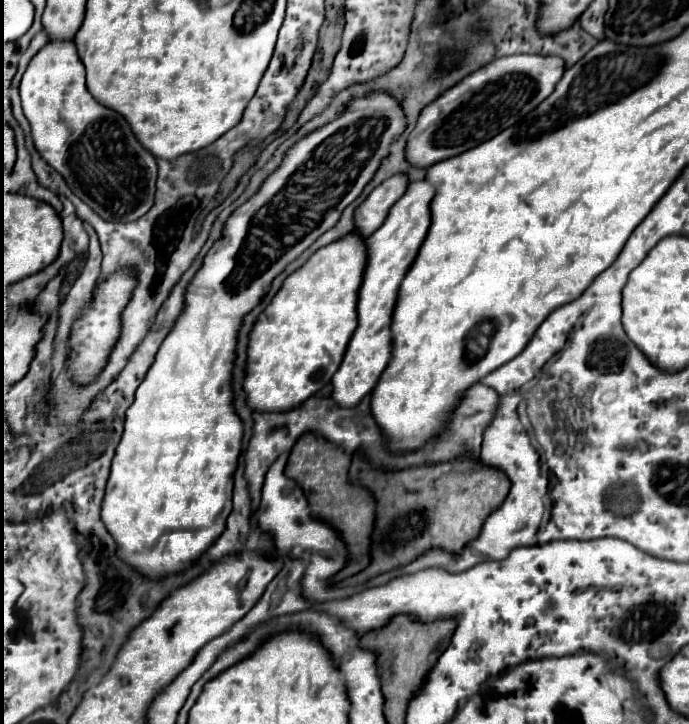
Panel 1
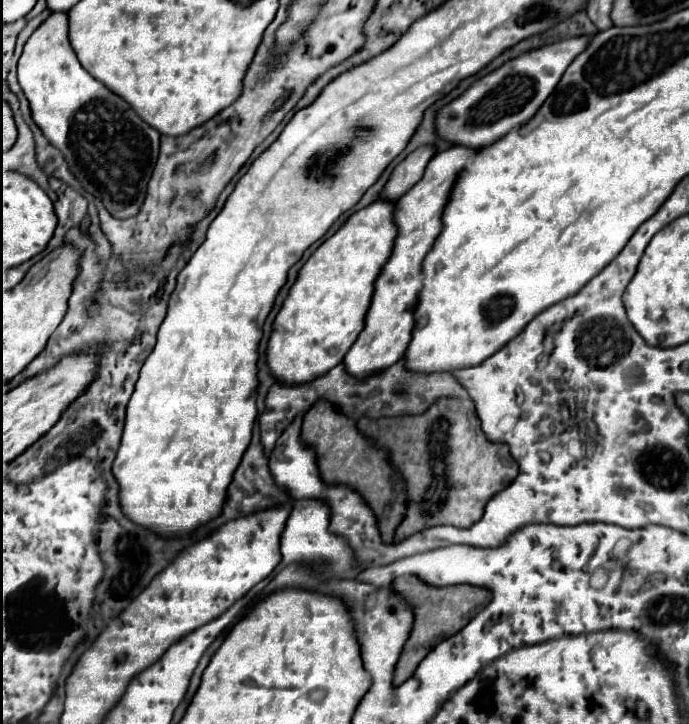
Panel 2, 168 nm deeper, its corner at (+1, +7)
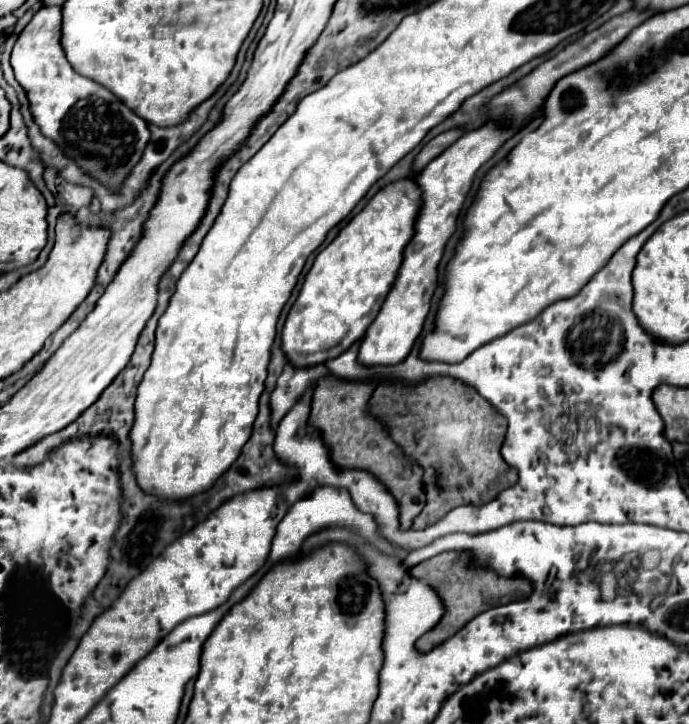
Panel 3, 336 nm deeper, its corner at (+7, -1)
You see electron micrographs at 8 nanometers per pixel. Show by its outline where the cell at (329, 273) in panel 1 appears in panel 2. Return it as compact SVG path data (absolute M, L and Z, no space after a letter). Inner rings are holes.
M375 199L371 205L355 211L335 235L315 249L309 261L301 267L299 279L291 287L289 297L285 299L273 323L273 333L267 347L267 363L277 379L283 379L283 383L307 383L307 379L315 379L315 375L323 375L323 371L329 371L335 367L335 363L343 361L345 353L365 327L365 315L375 291L375 279L391 257L395 237L395 203L387 199Z

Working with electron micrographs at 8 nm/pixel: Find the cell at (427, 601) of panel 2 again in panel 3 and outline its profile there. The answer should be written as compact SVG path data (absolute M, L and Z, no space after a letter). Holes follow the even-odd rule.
M455 551L441 553L437 557L429 559L429 561L423 561L419 565L411 567L409 575L413 575L415 579L427 581L429 587L435 589L435 593L439 595L439 599L443 601L443 607L445 607L441 621L417 639L415 647L421 653L427 653L435 645L447 641L451 635L455 635L461 627L465 627L479 613L487 611L491 607L497 607L497 605L505 605L505 603L511 603L511 601L525 599L531 593L529 581L525 581L521 577L515 577L515 579L497 577L493 571L487 571L487 569L471 569L471 567L467 567L467 553L455 553ZM451 605L453 605L453 609L451 609Z

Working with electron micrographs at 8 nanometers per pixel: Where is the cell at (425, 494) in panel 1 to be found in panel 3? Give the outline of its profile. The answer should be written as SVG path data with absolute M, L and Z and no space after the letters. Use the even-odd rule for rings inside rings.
M451 377L429 379L425 383L419 383L419 387L405 387L401 383L381 385L373 391L367 411L389 431L391 439L405 451L405 455L417 461L423 469L423 487L427 503L413 521L411 529L425 529L443 519L451 509L459 505L481 507L491 499L495 499L503 489L509 489L517 483L517 469L507 465L505 459L501 457L501 445L507 433L505 419L473 387L467 387Z

